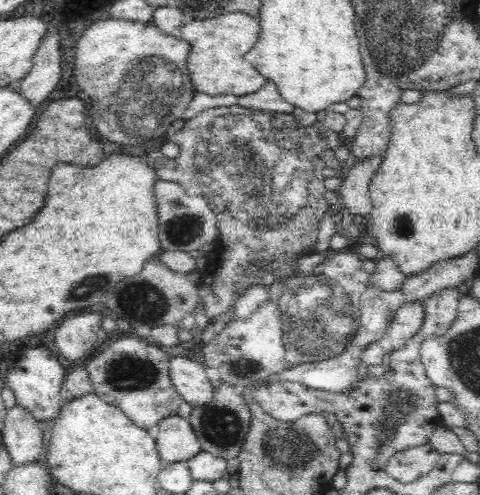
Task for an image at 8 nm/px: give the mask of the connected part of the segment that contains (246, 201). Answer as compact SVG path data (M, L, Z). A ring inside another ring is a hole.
M238 104L229 105L228 107L207 107L192 119L187 119L184 127L176 134L172 136L166 135L164 141L170 142L166 143L161 148L160 146L154 147L147 155L147 162L156 170L158 179L162 181L172 181L180 185L185 190L185 193L190 196L200 194L205 198L211 213L213 213L215 219L217 219L216 231L219 232L218 244L206 257L207 262L205 263L203 271L201 271L203 279L199 285L198 291L200 299L205 303L206 315L211 320L212 317L216 317L216 315L226 313L226 311L230 309L230 304L234 303L234 301L243 294L244 290L251 285L260 283L262 279L267 280L270 276L268 280L268 286L270 287L272 284L276 283L278 279L286 279L286 275L294 271L297 261L285 263L286 259L294 255L297 251L310 247L310 245L317 240L318 225L320 225L320 220L327 211L327 207L324 204L325 199L324 196L322 196L326 191L323 184L323 179L325 177L322 176L322 169L325 166L322 161L322 155L324 155L324 151L328 151L330 148L334 150L347 144L347 141L344 139L343 135L328 130L320 119L316 120L310 127L305 127L298 122L294 114L248 109Z

